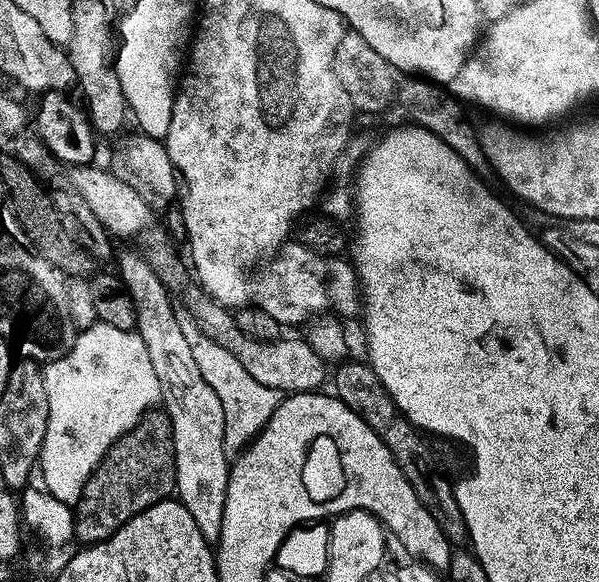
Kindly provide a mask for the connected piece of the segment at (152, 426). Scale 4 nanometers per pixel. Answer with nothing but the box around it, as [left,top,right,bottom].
[73,409,177,545]

